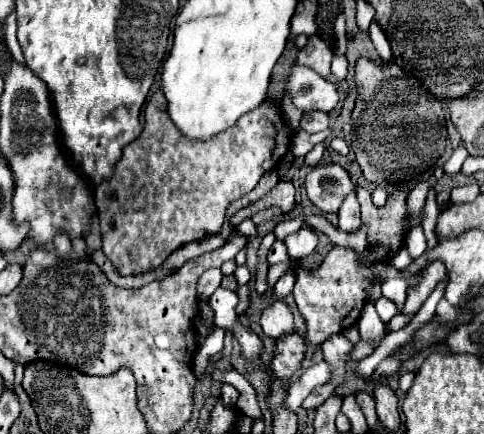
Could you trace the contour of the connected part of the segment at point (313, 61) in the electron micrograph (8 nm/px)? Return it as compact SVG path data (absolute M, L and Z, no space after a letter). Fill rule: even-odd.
M311 36L307 46L299 50L297 64L303 64L321 74L323 78L327 78L331 74L331 58L333 50L325 44L325 40L321 40L319 36Z

